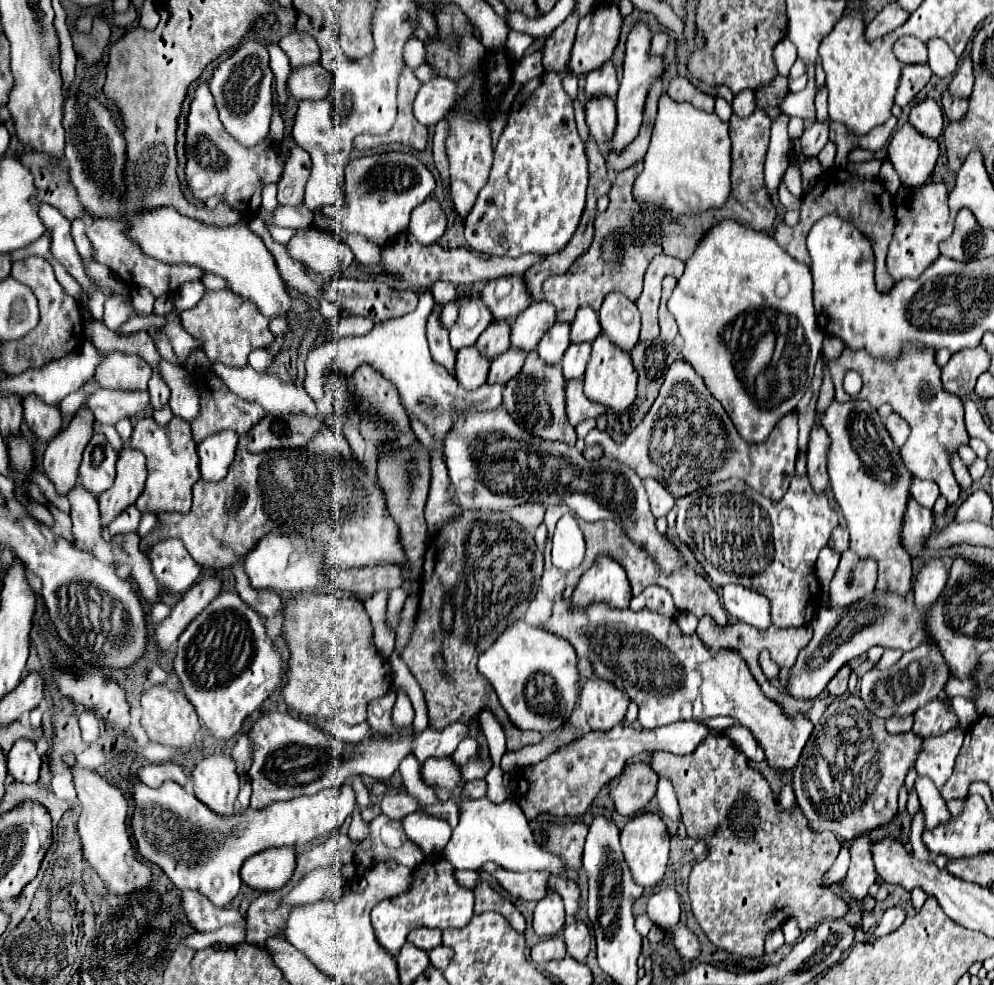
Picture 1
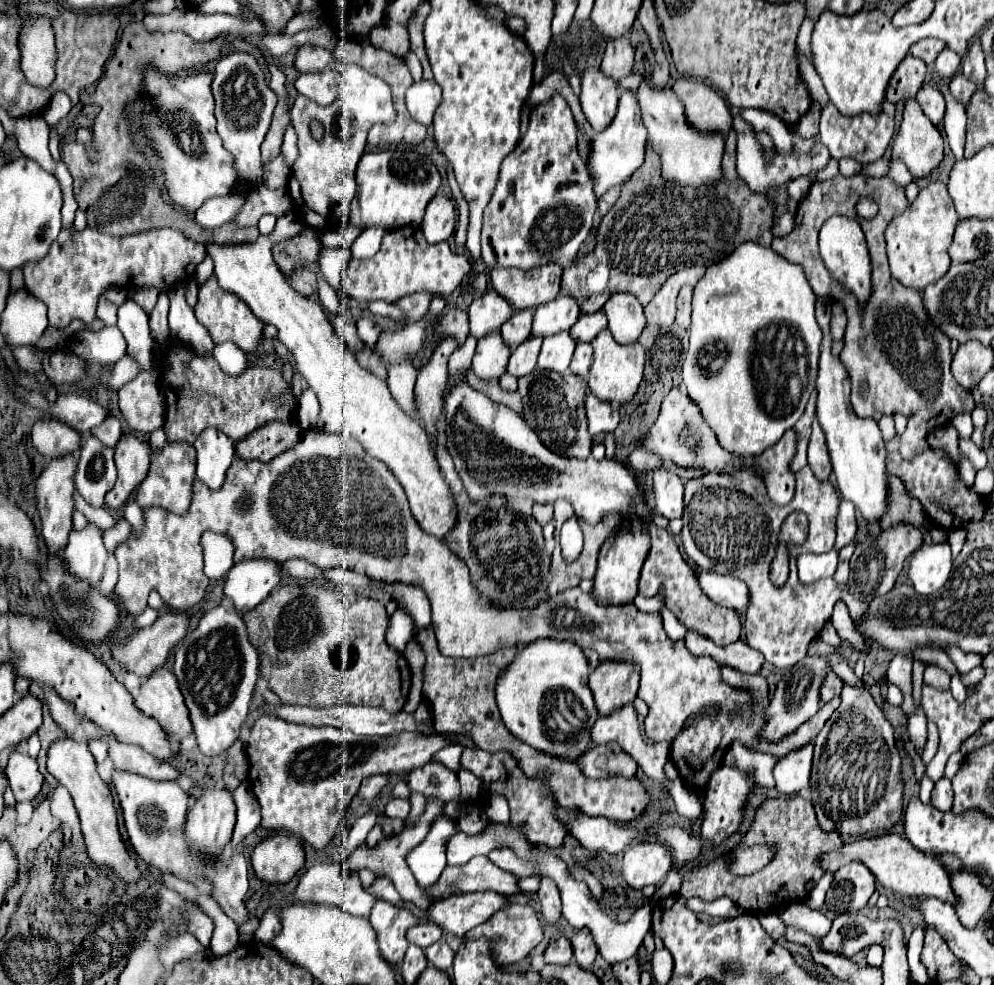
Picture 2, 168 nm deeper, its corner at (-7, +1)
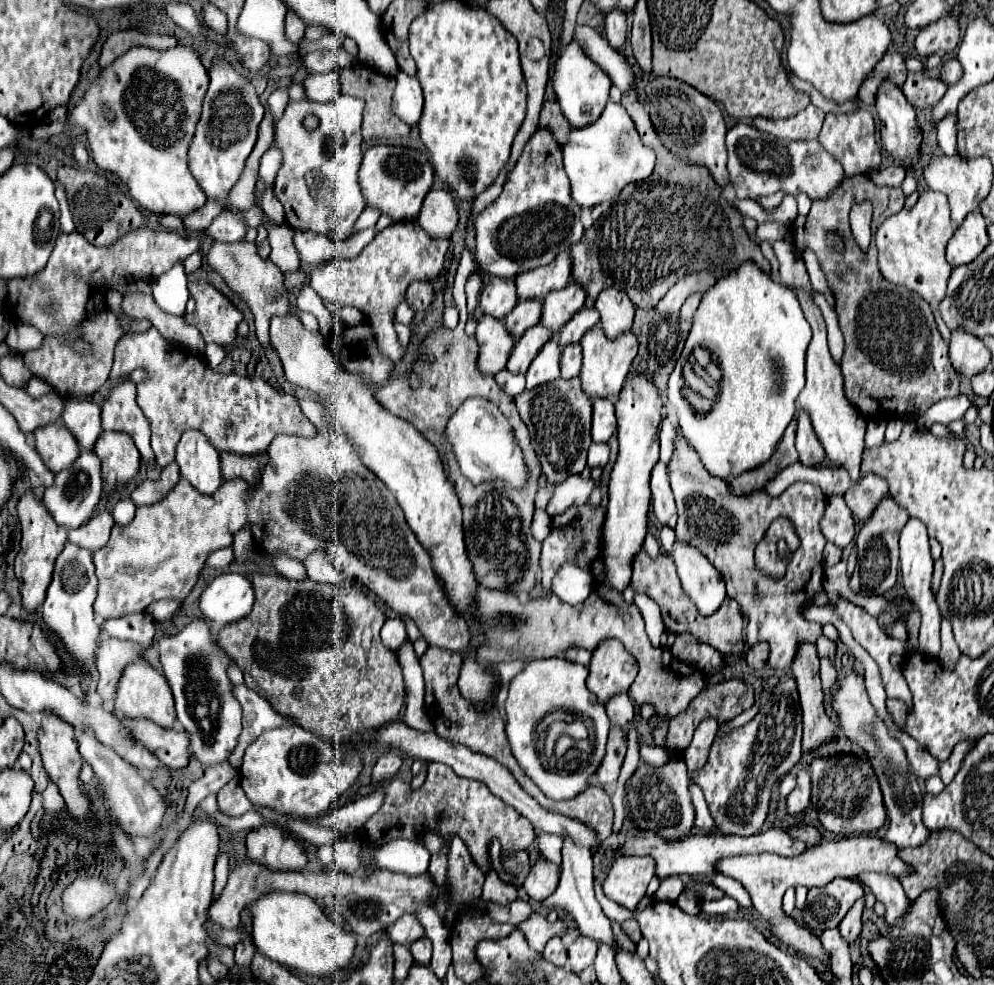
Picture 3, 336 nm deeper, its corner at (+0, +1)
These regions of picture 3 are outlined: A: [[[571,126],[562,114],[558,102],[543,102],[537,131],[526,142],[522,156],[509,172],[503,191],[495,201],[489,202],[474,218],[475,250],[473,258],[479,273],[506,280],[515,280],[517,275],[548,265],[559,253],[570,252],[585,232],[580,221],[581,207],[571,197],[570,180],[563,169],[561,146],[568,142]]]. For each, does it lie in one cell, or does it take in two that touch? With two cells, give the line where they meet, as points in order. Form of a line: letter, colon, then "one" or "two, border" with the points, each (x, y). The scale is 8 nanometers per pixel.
A: two, border (538, 129), (547, 129), (560, 146)

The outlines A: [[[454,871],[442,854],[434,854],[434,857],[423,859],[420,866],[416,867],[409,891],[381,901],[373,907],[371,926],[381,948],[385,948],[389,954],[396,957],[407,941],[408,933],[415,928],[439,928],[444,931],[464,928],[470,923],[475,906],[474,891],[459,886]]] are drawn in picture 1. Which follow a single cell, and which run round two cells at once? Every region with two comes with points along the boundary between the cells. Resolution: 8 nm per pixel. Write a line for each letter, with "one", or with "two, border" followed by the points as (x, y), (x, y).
A: one

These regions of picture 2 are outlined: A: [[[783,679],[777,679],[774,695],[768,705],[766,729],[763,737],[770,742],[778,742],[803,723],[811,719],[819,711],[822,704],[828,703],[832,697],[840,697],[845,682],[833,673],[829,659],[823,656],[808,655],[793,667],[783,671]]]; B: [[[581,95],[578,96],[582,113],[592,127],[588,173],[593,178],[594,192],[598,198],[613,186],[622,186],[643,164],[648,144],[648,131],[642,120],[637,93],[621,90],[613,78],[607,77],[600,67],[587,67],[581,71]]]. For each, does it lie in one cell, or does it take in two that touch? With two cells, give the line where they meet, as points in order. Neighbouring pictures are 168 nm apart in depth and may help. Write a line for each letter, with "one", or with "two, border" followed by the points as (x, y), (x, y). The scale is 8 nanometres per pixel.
A: two, border (832, 672), (830, 671), (822, 681), (820, 688), (821, 704)
B: two, border (621, 90), (618, 96), (616, 112), (612, 120), (602, 131), (593, 133)

